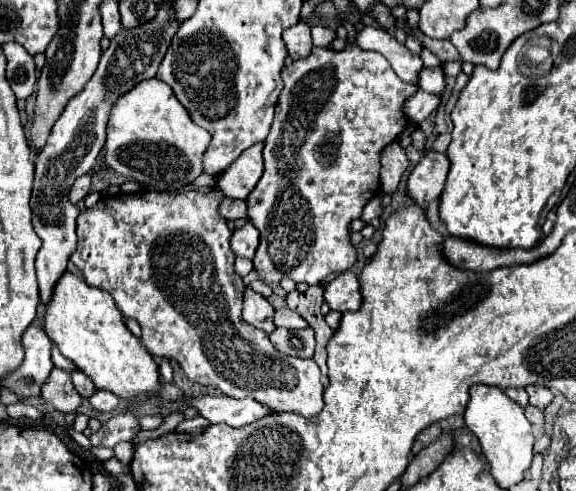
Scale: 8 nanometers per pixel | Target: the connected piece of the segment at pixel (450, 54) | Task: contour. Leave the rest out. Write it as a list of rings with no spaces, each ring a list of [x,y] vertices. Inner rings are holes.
[[[418,32],[418,38],[420,38],[422,46],[430,48],[440,58],[440,62],[460,62],[462,60],[458,50],[450,44],[450,40],[432,40],[428,36],[422,36],[422,32]]]

